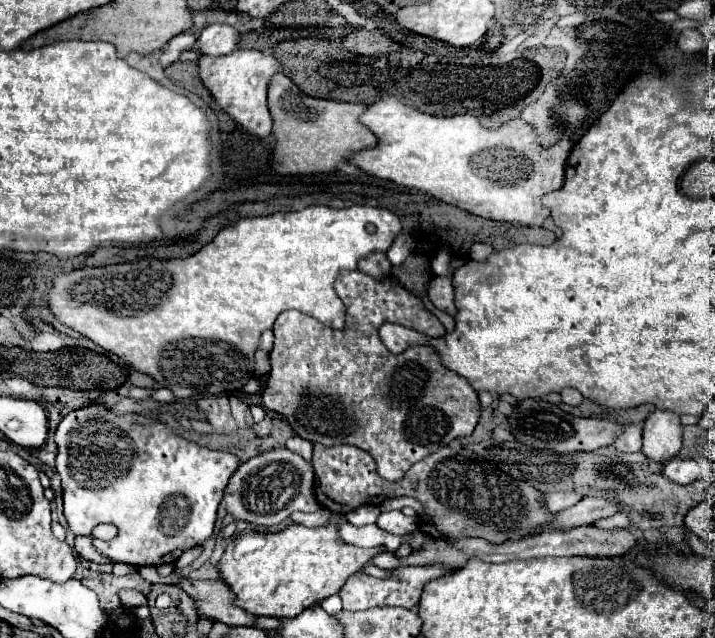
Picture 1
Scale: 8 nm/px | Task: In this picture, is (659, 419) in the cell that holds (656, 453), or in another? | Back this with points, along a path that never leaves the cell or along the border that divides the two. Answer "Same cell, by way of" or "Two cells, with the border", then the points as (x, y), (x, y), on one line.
Same cell, by way of (658, 437)

